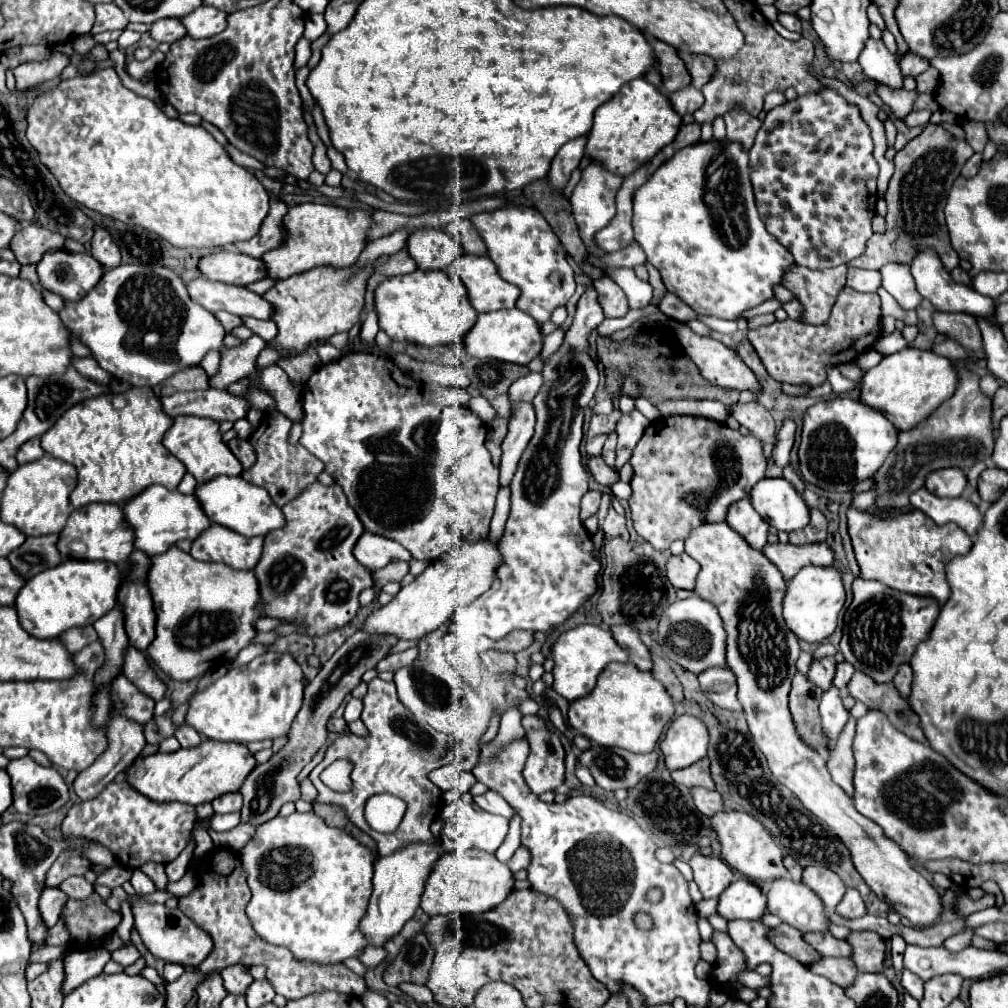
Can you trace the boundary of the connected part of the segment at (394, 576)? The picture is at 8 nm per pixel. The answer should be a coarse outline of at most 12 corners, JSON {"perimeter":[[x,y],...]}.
{"perimeter":[[390,562],[372,572],[374,586],[400,582],[408,574],[406,562]]}

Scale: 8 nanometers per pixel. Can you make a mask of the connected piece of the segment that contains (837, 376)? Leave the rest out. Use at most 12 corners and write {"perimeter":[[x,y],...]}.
{"perimeter":[[826,366],[828,381],[839,395],[859,386],[845,378],[836,366]]}

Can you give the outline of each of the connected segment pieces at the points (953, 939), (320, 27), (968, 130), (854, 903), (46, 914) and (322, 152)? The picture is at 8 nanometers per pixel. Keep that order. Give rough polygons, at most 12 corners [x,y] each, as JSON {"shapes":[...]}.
{"shapes":[[[968,928],[962,934],[950,936],[944,940],[944,946],[952,950],[960,950],[970,946],[972,930]],[[314,14],[306,22],[304,38],[316,40],[326,32],[322,14]],[[964,119],[961,126],[974,152],[987,140],[984,123]],[[850,888],[836,912],[844,918],[866,914],[860,892]],[[44,888],[38,912],[46,928],[58,922],[64,900],[60,888]],[[306,112],[310,124],[310,140],[316,146],[314,166],[320,174],[330,172],[326,146],[316,134],[312,116]]]}

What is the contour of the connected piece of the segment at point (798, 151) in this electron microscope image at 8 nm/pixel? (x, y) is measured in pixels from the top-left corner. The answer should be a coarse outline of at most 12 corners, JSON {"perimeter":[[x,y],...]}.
{"perimeter":[[832,88],[750,148],[768,232],[812,270],[860,256],[878,164]]}

